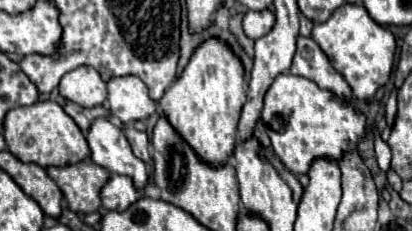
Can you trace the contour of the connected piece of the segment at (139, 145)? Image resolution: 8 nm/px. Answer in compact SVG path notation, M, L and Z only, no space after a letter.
M126 127L124 133L126 133L126 137L128 137L130 145L132 145L134 155L136 155L138 159L142 159L144 163L150 163L150 151L148 151L148 143L150 143L150 141L148 141L148 135L146 135L144 131L136 131L136 129L132 129L132 127Z

